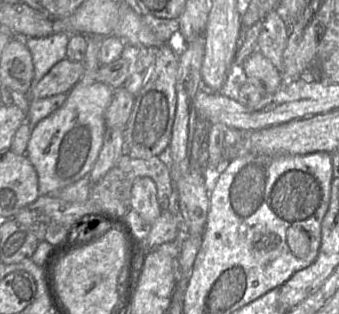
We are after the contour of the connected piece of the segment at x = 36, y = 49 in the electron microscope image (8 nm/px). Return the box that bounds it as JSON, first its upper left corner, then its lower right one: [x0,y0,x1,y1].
[21,33,70,83]

